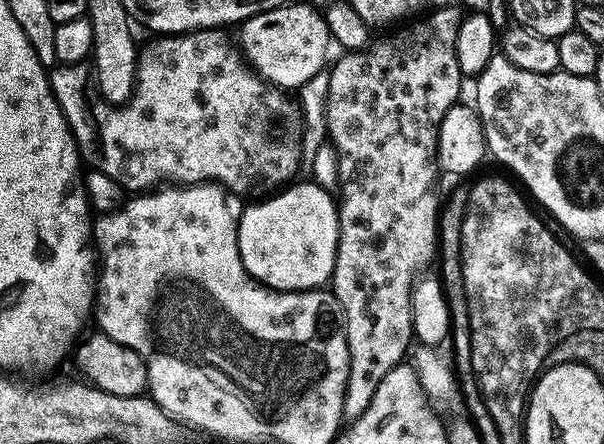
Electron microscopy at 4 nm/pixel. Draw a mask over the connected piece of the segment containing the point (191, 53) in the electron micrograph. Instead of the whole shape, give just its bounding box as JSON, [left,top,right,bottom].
[49,27,302,199]

